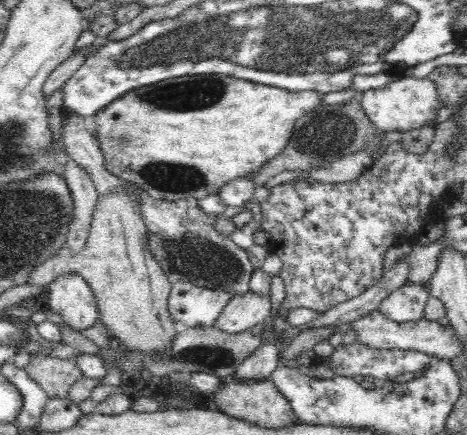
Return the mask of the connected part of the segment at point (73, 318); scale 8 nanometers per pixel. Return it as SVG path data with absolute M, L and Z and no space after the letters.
M69 272L69 274L59 276L59 278L53 280L53 282L45 285L44 292L47 293L45 306L47 306L51 312L60 314L62 321L65 322L69 328L75 330L75 332L81 332L81 330L93 326L98 321L100 314L96 296L91 290L91 287L79 274Z

